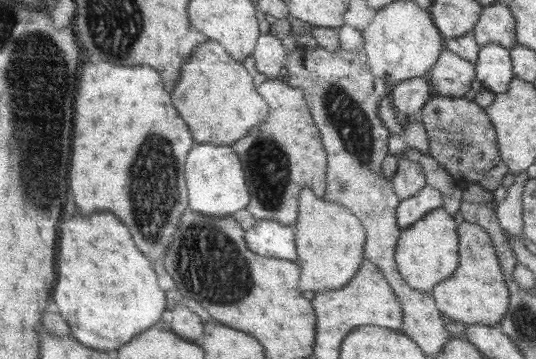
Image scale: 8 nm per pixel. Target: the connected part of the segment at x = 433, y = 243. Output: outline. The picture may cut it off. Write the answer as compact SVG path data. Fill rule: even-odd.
M441 207L417 220L404 230L400 229L395 246L395 261L402 280L420 293L430 294L439 282L453 275L459 265L457 224Z

